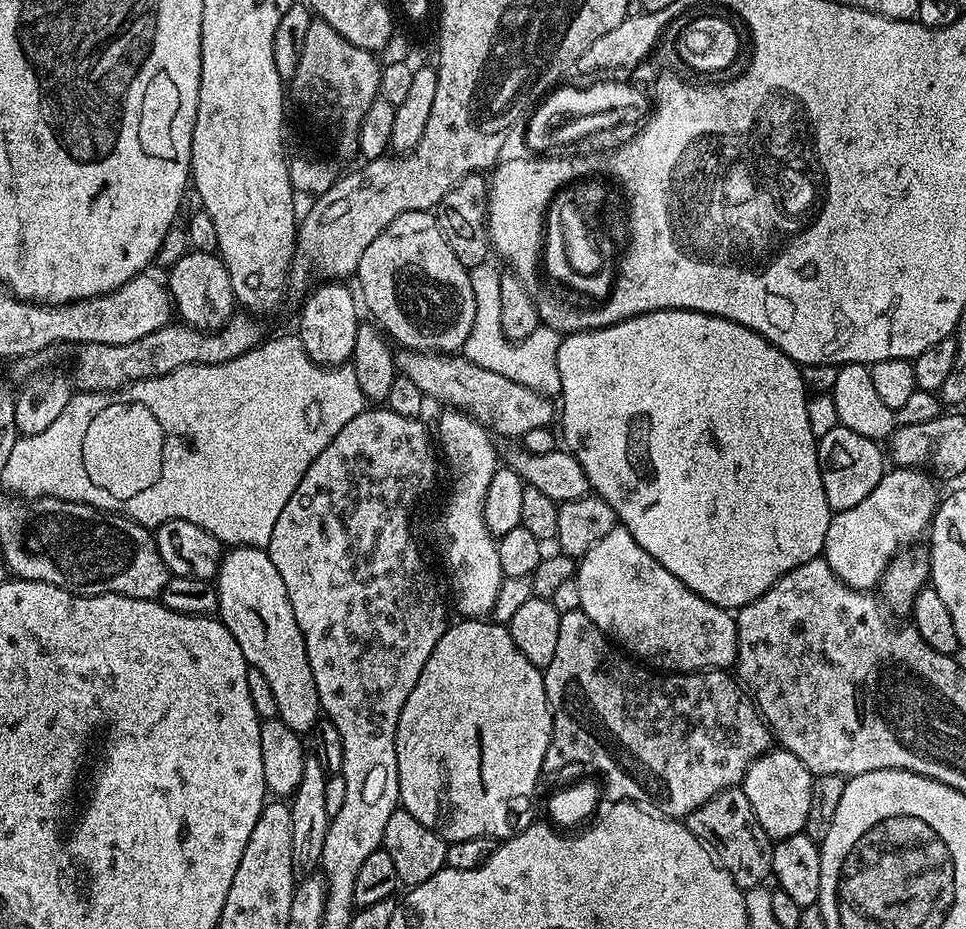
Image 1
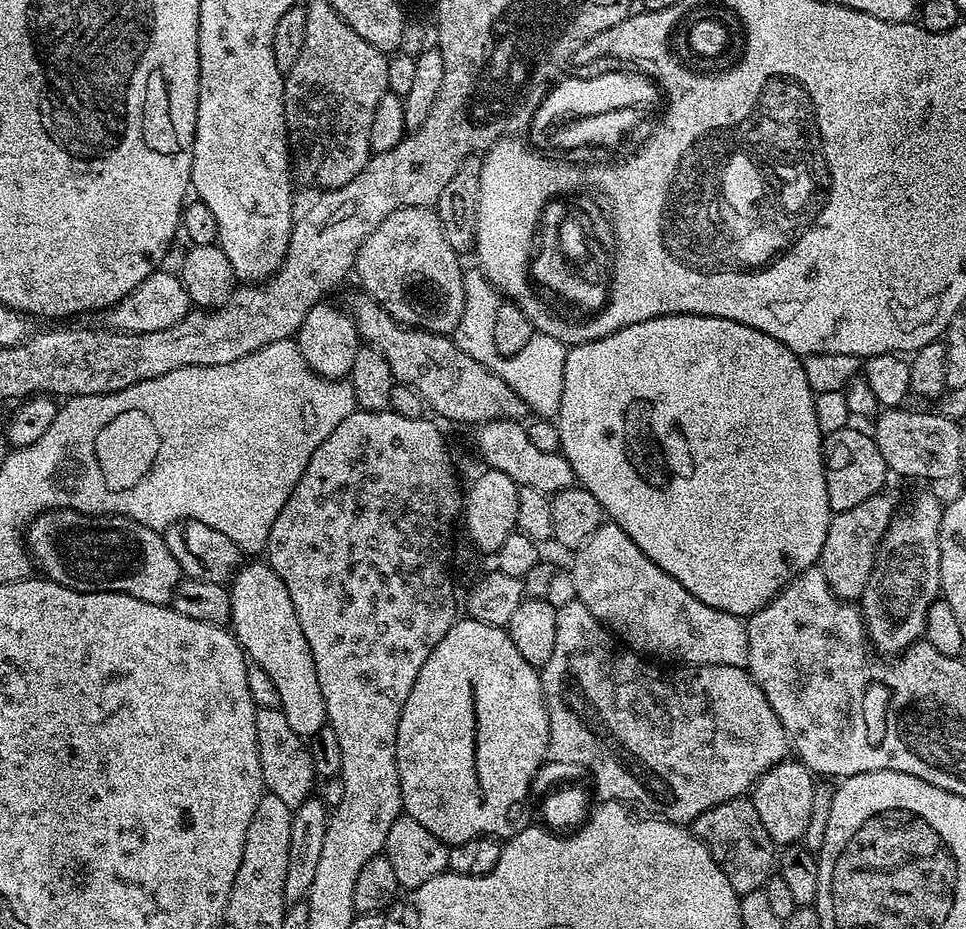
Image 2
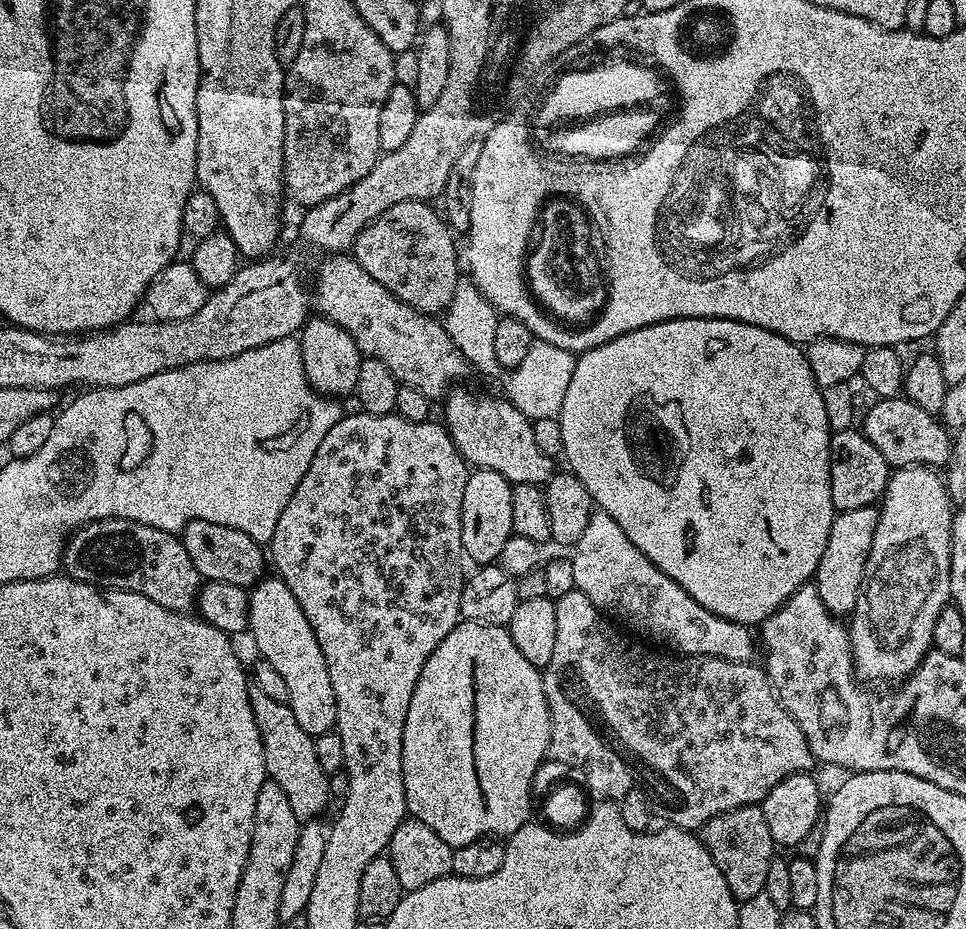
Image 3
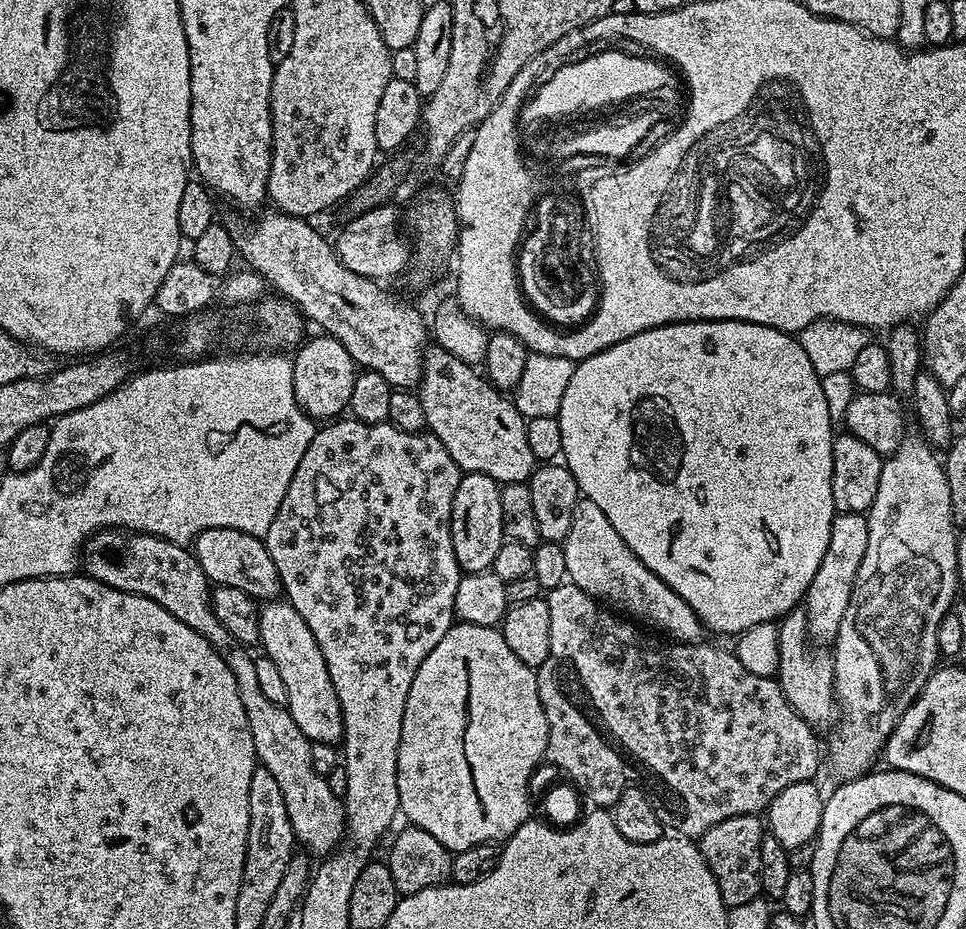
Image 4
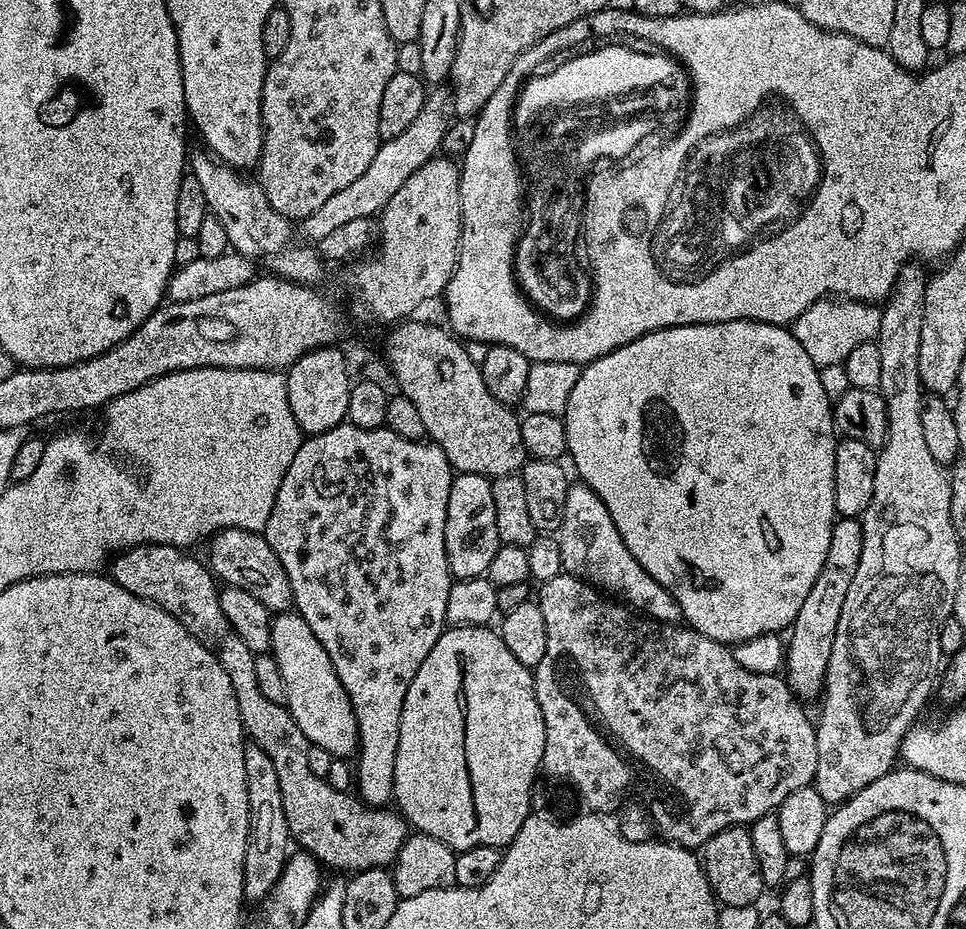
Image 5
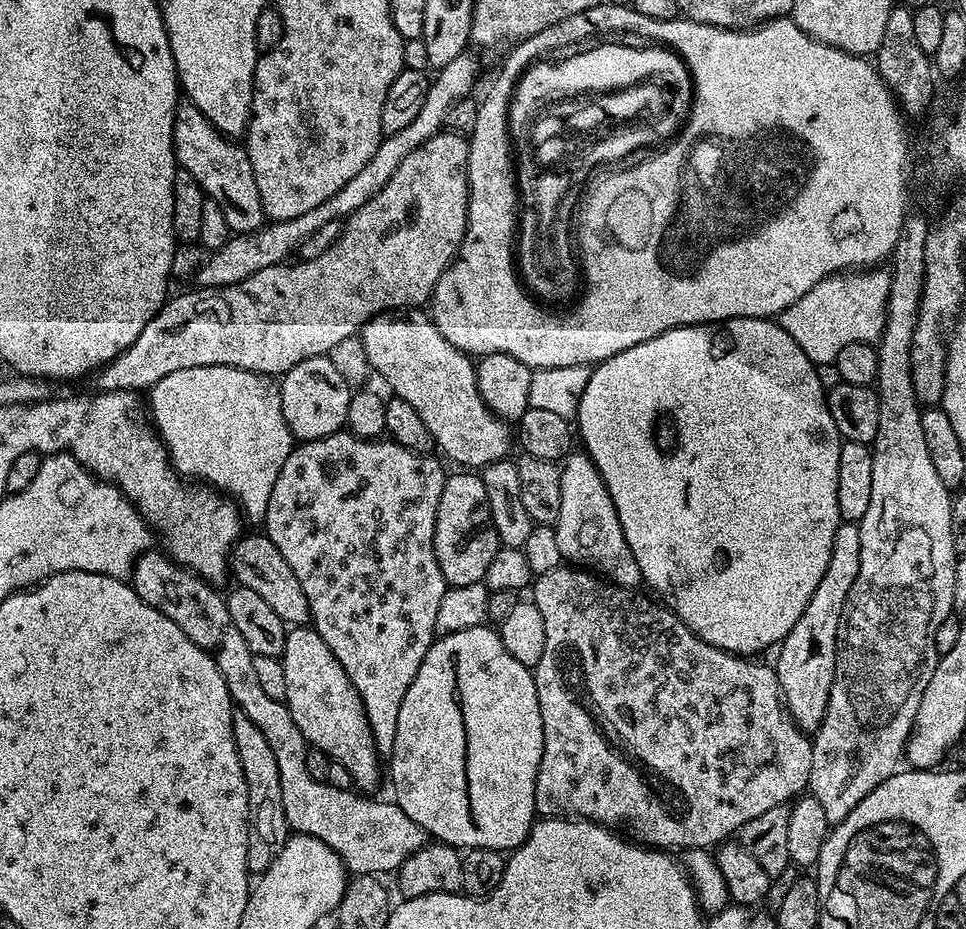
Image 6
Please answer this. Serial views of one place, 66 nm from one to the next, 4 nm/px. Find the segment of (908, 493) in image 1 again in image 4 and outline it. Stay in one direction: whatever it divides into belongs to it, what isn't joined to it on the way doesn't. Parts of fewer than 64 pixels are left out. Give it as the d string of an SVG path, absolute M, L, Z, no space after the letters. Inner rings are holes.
M842 512L834 518L830 526L830 546L826 546L822 566L818 566L818 574L814 574L806 597L806 636L813 645L835 645L838 626L842 626L842 614L846 614L846 606L850 606L858 566L866 554L867 537L868 517L865 513Z

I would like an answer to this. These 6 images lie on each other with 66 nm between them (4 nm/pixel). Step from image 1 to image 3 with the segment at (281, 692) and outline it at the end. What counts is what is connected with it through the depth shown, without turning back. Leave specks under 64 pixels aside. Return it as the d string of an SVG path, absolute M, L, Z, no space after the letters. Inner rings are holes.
M279 578L268 579L261 579L251 589L247 631L252 632L252 640L260 651L259 659L270 662L282 676L282 682L286 682L286 703L298 726L311 737L331 732L336 727L336 703L318 638L314 638L314 630L306 622L306 614L302 614L302 606L298 606L294 594Z

